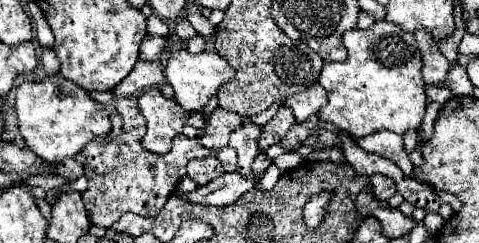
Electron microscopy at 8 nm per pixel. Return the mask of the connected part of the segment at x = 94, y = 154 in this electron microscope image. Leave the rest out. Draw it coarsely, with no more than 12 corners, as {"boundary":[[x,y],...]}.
{"boundary":[[121,97],[114,141],[82,151],[90,221],[156,217],[186,175],[210,155],[178,135],[168,153],[142,147],[138,99]]}

